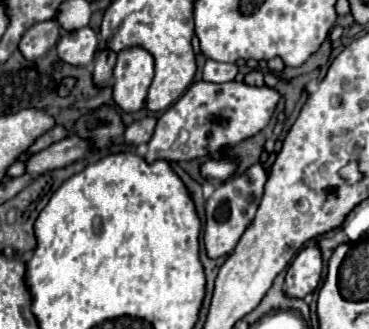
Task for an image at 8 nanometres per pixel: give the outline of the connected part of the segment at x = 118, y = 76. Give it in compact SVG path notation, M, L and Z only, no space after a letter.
M128 47L118 53L114 67L114 101L124 111L138 111L154 77L154 57L144 47Z

